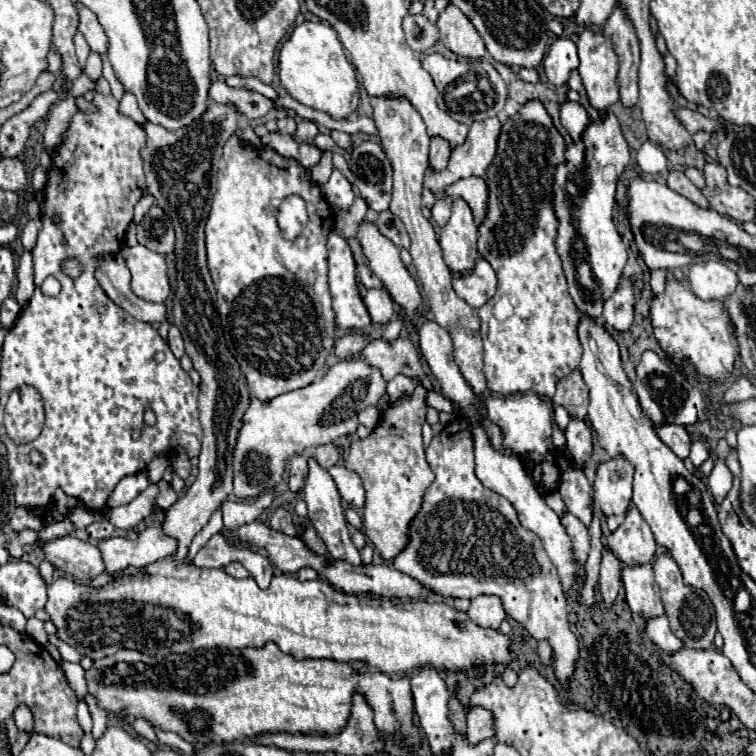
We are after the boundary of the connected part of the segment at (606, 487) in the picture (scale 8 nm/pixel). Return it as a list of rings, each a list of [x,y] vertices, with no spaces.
[[[623,457],[609,459],[597,467],[595,473],[595,501],[599,503],[605,517],[623,515],[631,505],[631,483],[633,467]]]

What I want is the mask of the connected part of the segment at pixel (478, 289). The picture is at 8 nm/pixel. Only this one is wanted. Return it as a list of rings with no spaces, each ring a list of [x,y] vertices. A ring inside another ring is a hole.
[[[481,257],[475,261],[475,267],[471,273],[465,273],[465,275],[451,273],[453,291],[457,293],[457,297],[465,299],[475,309],[487,303],[491,295],[495,295],[495,283],[497,283],[497,277],[493,267]]]

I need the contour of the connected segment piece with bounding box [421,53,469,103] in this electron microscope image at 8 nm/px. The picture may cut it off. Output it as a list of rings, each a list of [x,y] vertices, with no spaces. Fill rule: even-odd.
[[[431,53],[431,55],[425,55],[421,59],[423,63],[423,69],[429,71],[429,75],[433,77],[435,81],[435,87],[437,91],[441,93],[439,97],[439,103],[443,103],[443,91],[447,85],[451,85],[453,81],[457,81],[459,77],[467,75],[469,73],[469,63],[465,61],[457,61],[457,59],[445,59],[443,55],[439,53]]]

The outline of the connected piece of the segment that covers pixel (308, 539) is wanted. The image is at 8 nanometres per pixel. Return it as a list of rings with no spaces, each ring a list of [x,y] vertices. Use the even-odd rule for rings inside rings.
[[[307,525],[307,527],[305,527],[303,541],[305,541],[305,543],[311,547],[311,551],[315,551],[315,553],[319,553],[319,555],[323,555],[323,553],[325,553],[325,547],[323,547],[321,539],[319,539],[317,531],[315,531],[311,525]]]

